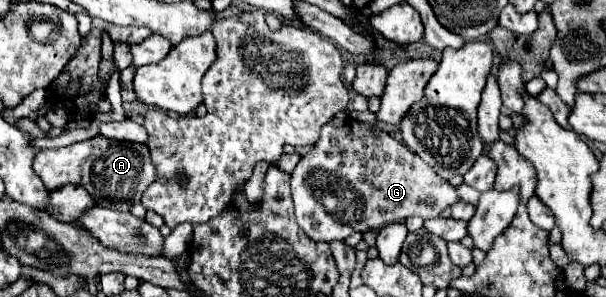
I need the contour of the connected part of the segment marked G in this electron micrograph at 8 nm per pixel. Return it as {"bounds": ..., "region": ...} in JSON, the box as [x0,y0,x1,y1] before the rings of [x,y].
{"bounds":[291,117,459,241],"region":[[[333,117],[323,125],[321,139],[313,147],[313,153],[301,157],[291,173],[291,193],[297,223],[313,241],[345,241],[351,233],[379,231],[385,225],[403,223],[411,215],[433,219],[459,199],[457,189],[449,181],[441,179],[431,165],[425,165],[425,161],[421,161],[421,157],[417,157],[409,147],[389,133],[359,123],[351,117]]]}

